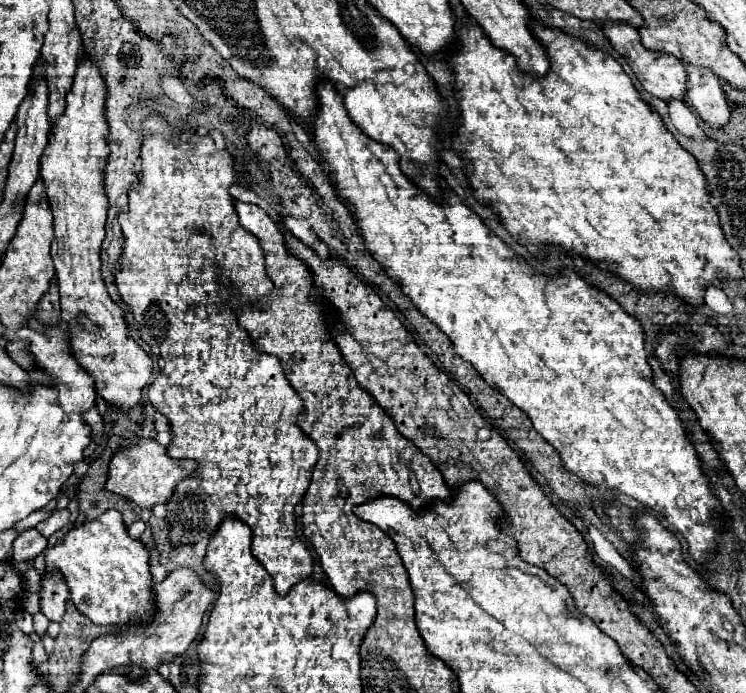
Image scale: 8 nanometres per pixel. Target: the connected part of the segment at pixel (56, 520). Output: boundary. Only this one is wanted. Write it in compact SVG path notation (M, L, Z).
M54 510L44 522L40 522L36 526L36 530L45 538L50 538L54 532L62 530L64 526L68 526L68 520L70 520L70 512L68 510Z

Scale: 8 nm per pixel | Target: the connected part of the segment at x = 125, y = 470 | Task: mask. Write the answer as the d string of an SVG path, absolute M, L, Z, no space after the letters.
M138 440L124 444L110 460L106 490L120 494L142 508L152 508L164 504L174 494L174 488L180 480L190 476L196 470L194 460L174 460L166 454L166 448L156 440Z

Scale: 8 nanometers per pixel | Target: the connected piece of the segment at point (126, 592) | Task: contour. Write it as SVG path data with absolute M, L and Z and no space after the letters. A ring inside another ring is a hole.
M108 510L100 518L68 530L52 548L44 552L46 570L62 574L72 604L94 624L124 626L128 622L150 622L154 618L154 592L148 570L148 548L128 536L118 510Z

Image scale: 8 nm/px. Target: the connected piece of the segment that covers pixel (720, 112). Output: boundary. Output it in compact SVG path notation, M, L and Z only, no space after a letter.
M684 66L686 74L688 74L688 86L686 86L686 102L698 112L698 116L710 124L710 126L724 126L730 120L730 106L726 102L726 96L722 92L722 82L716 78L716 74L712 74L710 70L700 70L698 66Z

